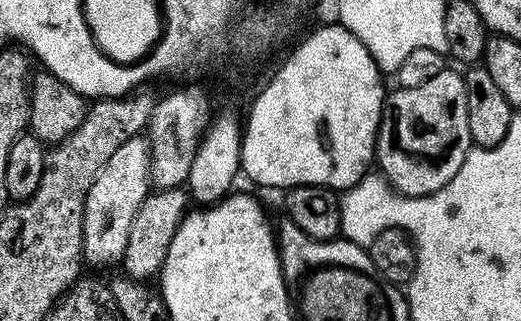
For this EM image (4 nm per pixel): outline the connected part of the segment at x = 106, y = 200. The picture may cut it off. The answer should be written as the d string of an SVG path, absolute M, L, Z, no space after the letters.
M144 137L128 139L114 153L110 153L110 161L102 165L98 177L94 177L94 185L84 198L84 216L82 217L82 241L84 242L84 263L92 267L108 267L111 263L119 264L124 257L126 237L130 237L130 221L134 221L134 213L138 213L138 205L150 194L152 174L150 161L152 154L148 148L148 140Z

